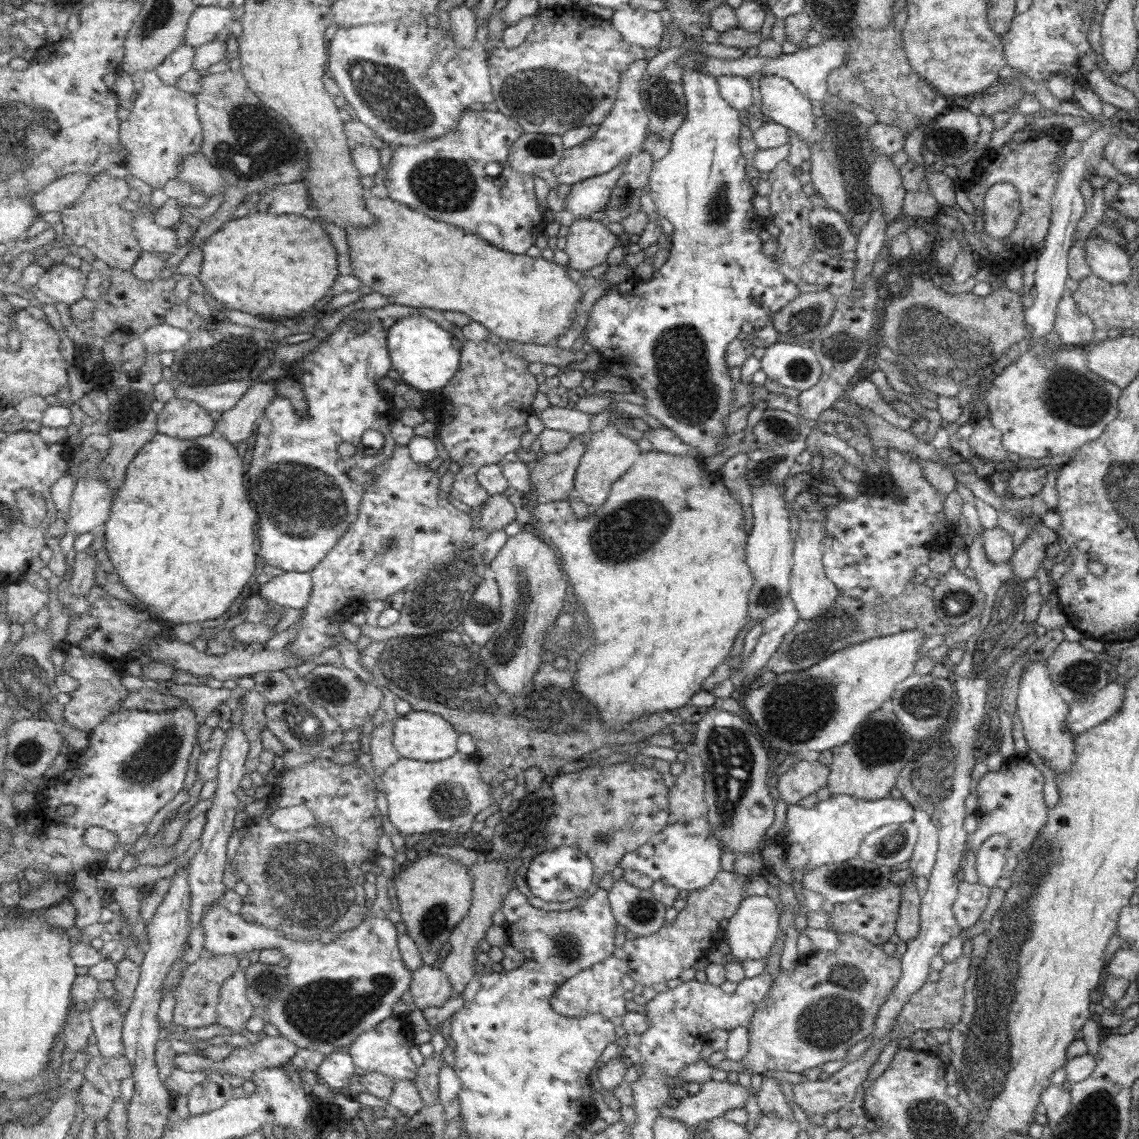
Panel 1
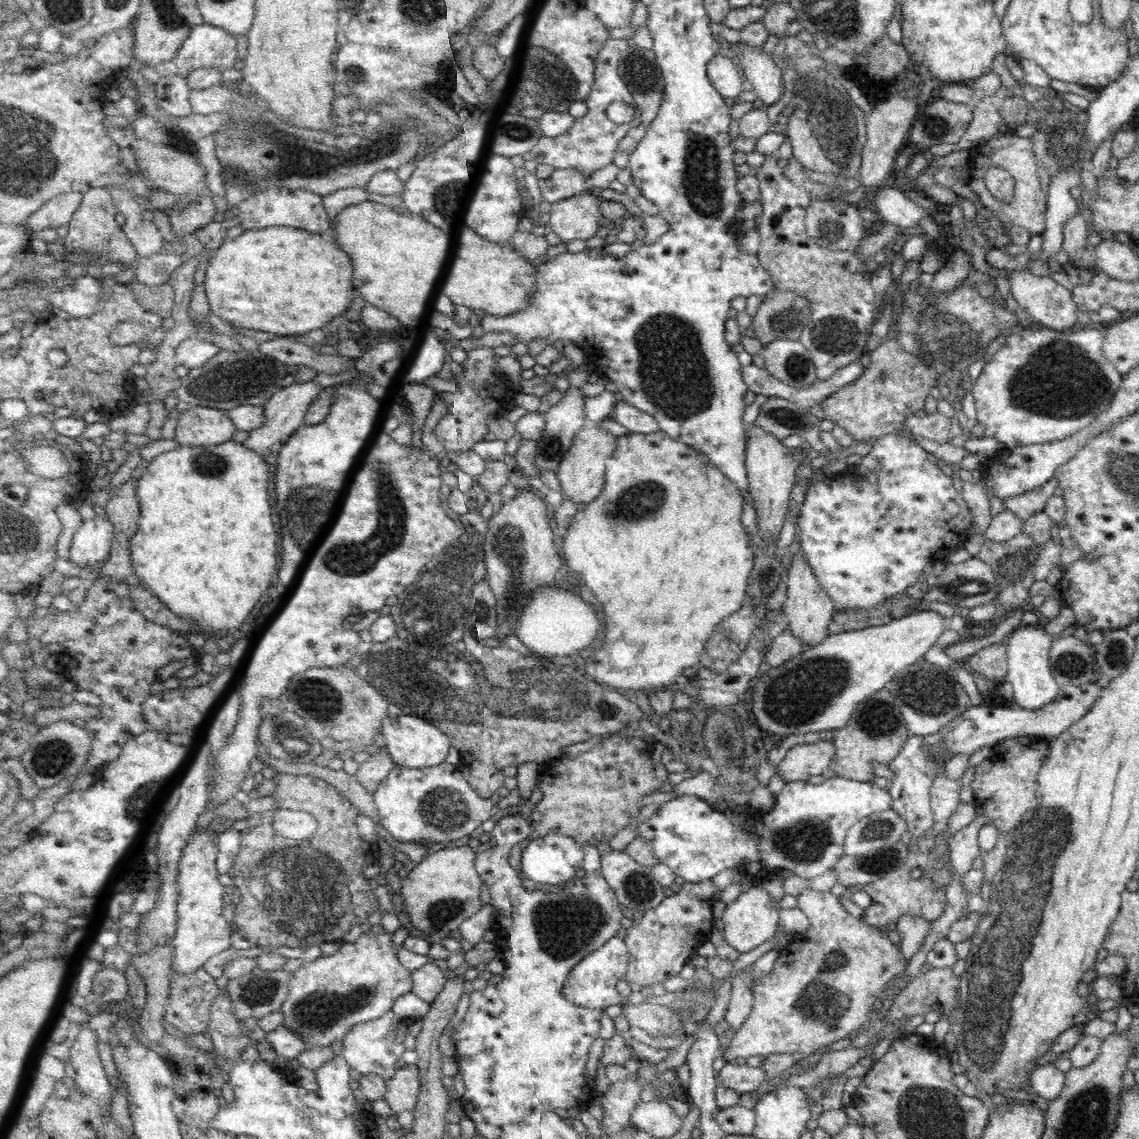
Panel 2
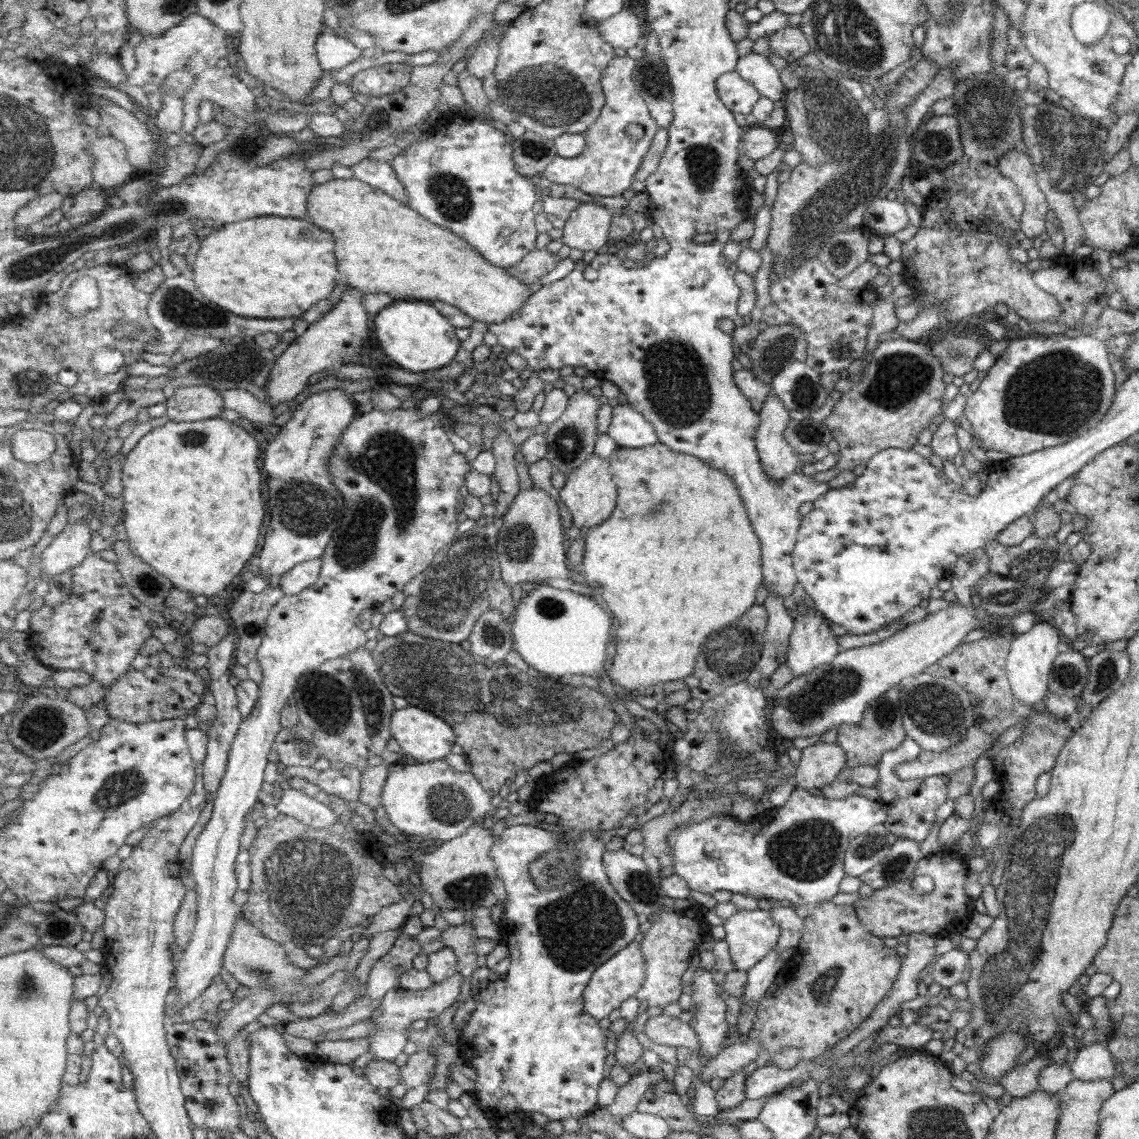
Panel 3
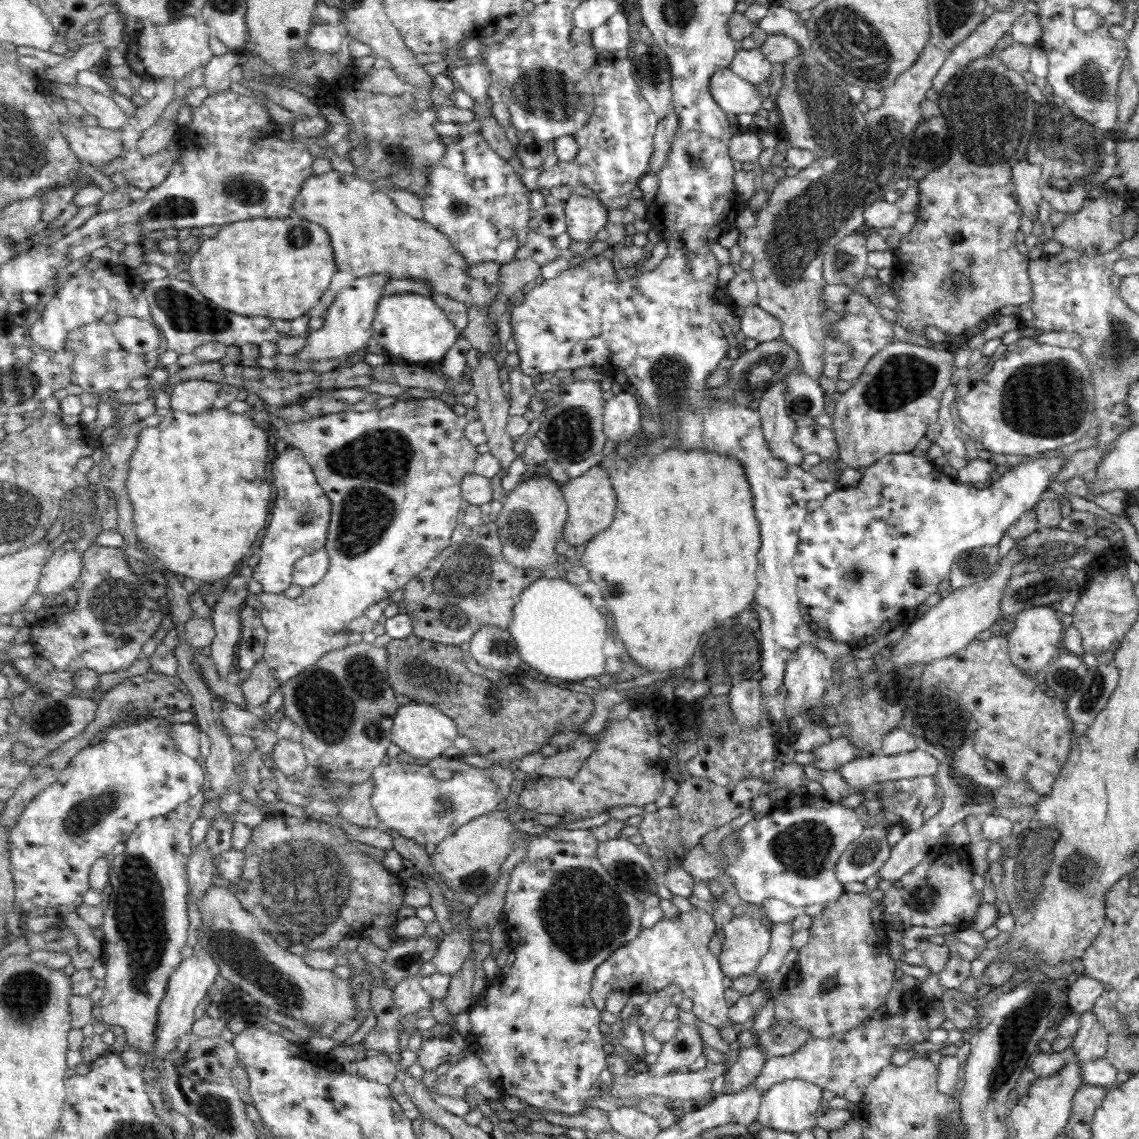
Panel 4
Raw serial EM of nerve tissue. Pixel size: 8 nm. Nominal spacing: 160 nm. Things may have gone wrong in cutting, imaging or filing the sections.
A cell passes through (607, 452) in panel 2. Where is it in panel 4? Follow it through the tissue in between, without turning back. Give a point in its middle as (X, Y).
(593, 500)

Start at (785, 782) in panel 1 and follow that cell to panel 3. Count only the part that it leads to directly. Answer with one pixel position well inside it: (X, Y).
(820, 764)

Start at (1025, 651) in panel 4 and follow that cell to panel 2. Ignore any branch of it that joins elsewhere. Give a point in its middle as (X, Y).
(1028, 673)

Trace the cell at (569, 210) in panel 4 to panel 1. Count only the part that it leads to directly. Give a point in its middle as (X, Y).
(589, 242)

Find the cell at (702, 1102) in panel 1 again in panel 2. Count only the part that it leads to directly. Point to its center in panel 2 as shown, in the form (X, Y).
(745, 1079)

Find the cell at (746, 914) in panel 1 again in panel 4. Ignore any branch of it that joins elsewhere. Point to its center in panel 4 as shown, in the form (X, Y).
(746, 943)

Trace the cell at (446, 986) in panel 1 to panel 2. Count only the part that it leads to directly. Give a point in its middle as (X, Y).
(430, 980)

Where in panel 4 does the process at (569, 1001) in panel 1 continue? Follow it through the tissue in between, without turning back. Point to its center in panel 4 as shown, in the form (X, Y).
(677, 951)

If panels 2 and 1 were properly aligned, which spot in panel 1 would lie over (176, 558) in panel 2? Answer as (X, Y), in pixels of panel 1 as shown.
(159, 540)

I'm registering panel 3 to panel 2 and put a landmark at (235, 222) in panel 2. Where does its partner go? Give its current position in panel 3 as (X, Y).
(227, 208)

